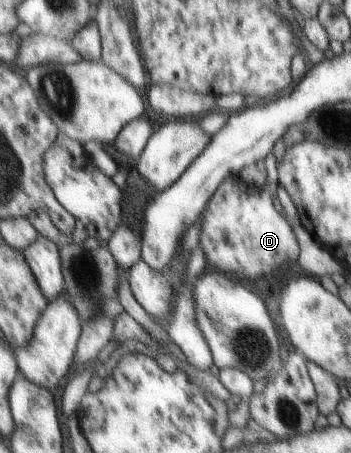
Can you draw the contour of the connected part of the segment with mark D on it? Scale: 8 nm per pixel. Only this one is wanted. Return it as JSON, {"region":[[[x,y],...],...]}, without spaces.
{"region":[[[272,151],[266,158],[269,176],[265,185],[257,187],[245,183],[238,175],[229,176],[206,206],[199,244],[207,262],[225,274],[257,280],[271,274],[285,260],[298,260],[300,246],[295,233],[272,201],[272,192],[278,189],[276,162]]]}

